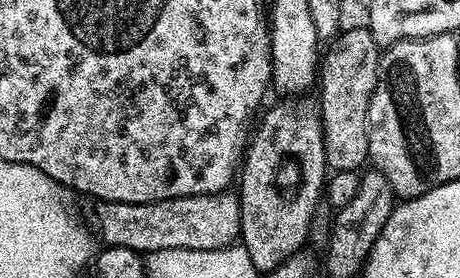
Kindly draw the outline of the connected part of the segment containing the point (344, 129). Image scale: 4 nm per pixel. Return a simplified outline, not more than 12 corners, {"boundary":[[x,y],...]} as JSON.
{"boundary":[[343,28],[320,59],[326,166],[358,171],[379,46]]}

